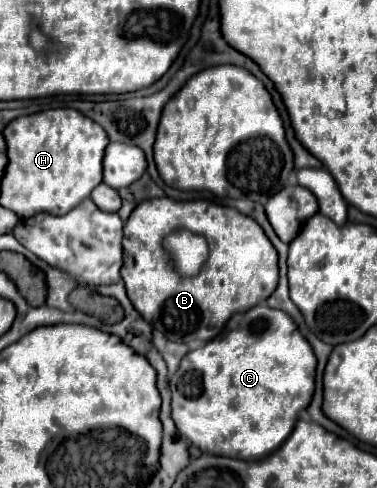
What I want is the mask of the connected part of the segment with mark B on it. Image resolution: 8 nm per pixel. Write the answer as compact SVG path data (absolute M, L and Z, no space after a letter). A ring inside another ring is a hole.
M167 196L139 202L123 228L121 278L135 310L173 342L209 342L223 330L231 314L265 302L277 286L277 250L263 228L235 208L211 200L177 202ZM177 228L203 234L211 254L197 276L183 278L167 266L163 238Z

